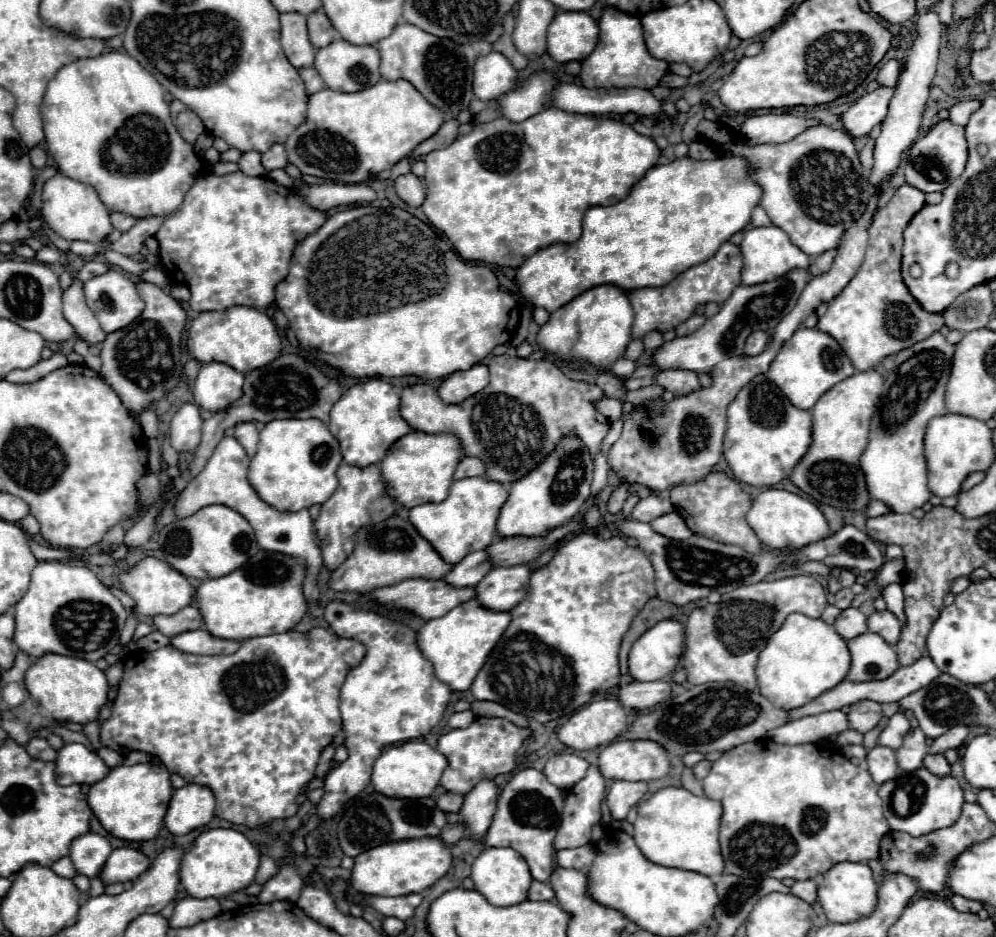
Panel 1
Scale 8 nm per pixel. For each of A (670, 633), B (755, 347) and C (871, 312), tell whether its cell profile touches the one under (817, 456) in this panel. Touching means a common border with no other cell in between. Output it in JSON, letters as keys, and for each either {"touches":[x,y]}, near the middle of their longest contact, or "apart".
{"A":"apart","B":"apart","C":{"touches":[867,369]}}

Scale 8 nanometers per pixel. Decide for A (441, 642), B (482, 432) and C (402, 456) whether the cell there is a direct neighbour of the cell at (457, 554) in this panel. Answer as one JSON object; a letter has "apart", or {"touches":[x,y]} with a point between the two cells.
{"A":"apart","B":{"touches":[496,480]},"C":{"touches":[435,502]}}

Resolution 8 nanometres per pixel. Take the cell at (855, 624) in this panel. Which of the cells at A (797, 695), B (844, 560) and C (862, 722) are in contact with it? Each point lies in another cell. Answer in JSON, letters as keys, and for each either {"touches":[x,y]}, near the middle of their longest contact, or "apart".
{"A":{"touches":[838,633]},"B":"apart","C":"apart"}

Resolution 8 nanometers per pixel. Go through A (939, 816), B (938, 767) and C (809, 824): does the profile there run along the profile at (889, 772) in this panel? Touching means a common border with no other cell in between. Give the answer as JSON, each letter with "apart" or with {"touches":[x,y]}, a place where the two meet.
{"A":"apart","B":"apart","C":{"touches":[871,775]}}

